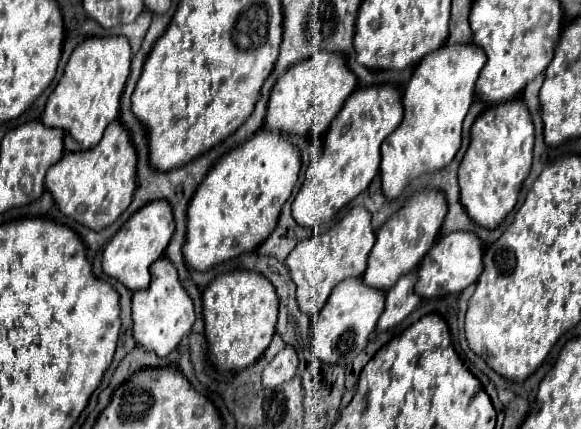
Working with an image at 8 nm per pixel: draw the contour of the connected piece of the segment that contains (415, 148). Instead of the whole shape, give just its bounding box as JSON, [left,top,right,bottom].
[380,43,484,199]

